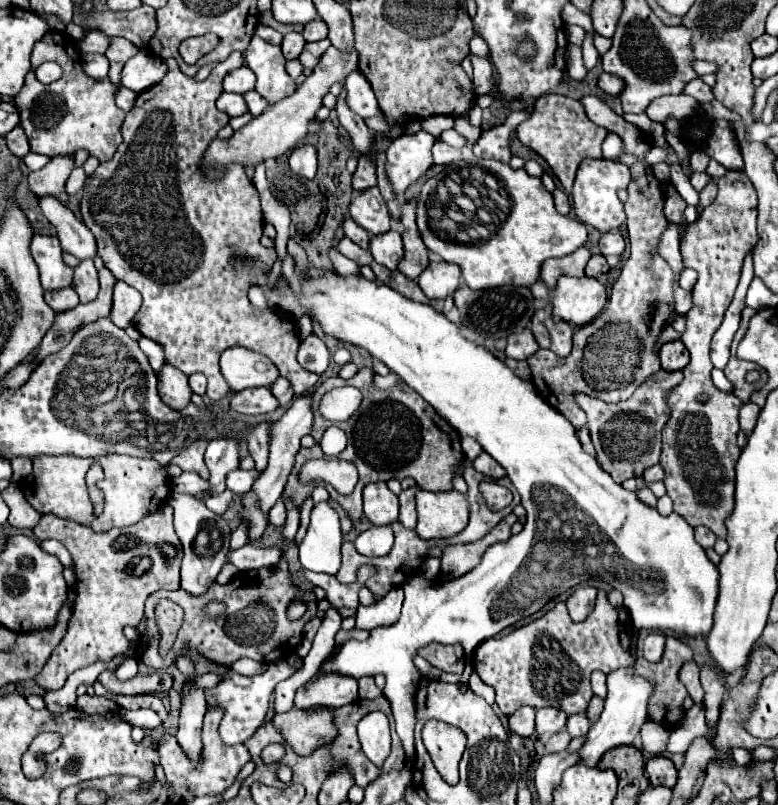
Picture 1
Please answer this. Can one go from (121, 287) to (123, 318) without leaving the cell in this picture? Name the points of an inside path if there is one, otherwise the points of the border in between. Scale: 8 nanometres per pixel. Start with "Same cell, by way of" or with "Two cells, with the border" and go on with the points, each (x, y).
Same cell, by way of (127, 303)

